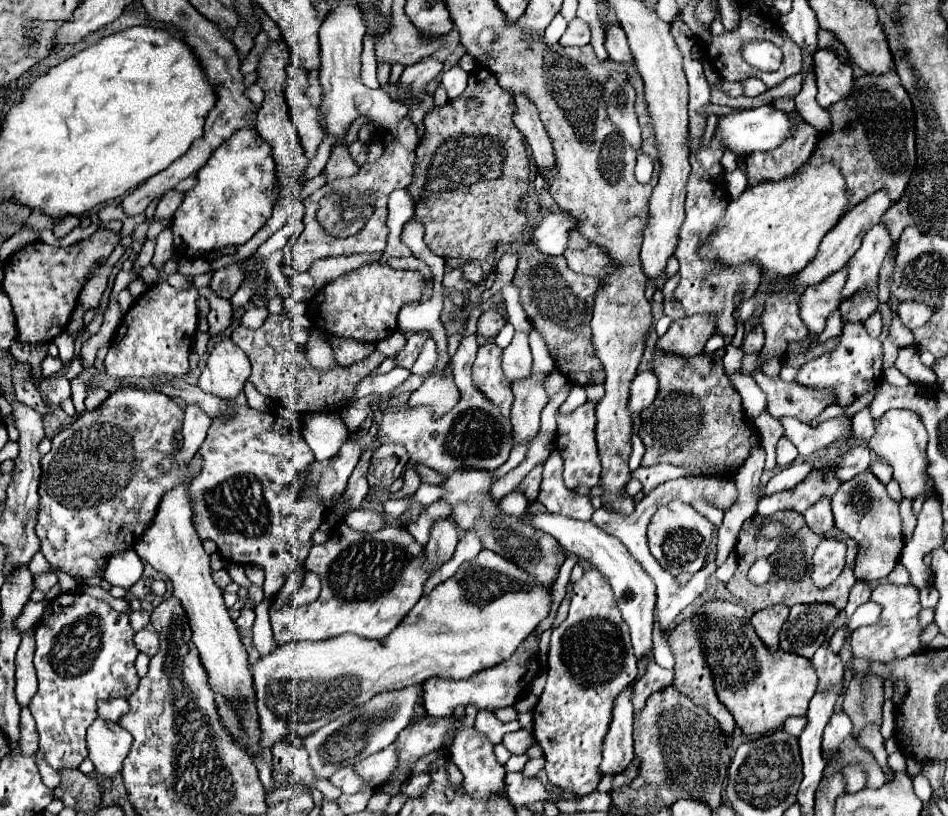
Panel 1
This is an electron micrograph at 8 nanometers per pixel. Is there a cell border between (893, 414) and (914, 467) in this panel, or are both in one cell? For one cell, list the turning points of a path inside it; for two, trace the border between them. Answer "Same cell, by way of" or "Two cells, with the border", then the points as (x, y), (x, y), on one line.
Same cell, by way of (915, 464)

